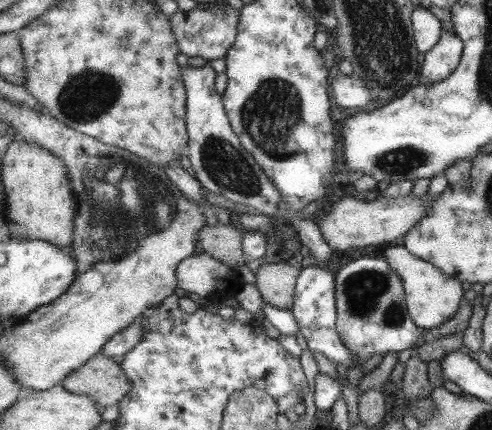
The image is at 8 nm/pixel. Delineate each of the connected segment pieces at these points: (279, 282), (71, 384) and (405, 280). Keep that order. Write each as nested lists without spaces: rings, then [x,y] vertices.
[[[272,261],[261,264],[253,274],[255,288],[261,298],[273,307],[292,307],[295,278],[299,274],[298,262]]]
[[[99,351],[95,353],[85,364],[70,372],[60,383],[64,390],[73,395],[85,395],[94,401],[97,408],[106,408],[110,405],[117,405],[129,392],[131,387],[130,379],[122,370],[121,363],[107,357]]]
[[[395,245],[385,250],[379,250],[385,257],[389,269],[397,273],[401,279],[401,286],[405,295],[405,304],[411,321],[420,329],[436,328],[453,317],[458,310],[458,303],[466,294],[463,292],[461,282],[439,270],[434,263],[425,262],[416,255],[412,255],[403,245]]]

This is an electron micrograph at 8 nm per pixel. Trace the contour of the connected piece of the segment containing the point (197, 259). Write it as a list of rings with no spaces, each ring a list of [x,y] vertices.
[[[203,252],[183,258],[175,269],[177,287],[186,295],[201,297],[205,302],[218,286],[226,284],[228,275],[232,275],[233,280],[238,278],[235,270]]]

